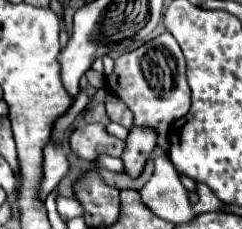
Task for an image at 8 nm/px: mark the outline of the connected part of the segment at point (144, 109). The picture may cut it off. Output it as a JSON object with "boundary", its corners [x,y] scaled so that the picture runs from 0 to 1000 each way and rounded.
{"boundary":[[[678,140],[579,210],[504,236],[471,314],[438,332],[438,393],[463,393],[545,489],[554,550],[620,550],[653,568],[653,638],[694,655],[694,568],[719,524],[752,515],[785,472],[785,376],[769,358],[769,279],[719,157]]]}

